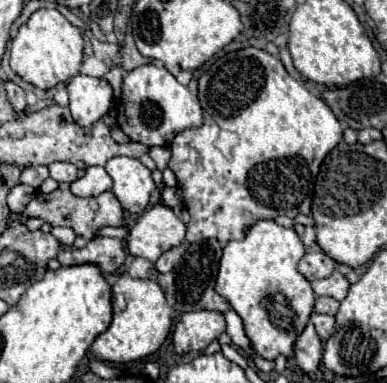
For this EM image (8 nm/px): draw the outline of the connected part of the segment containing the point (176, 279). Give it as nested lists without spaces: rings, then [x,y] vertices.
[[[206,239],[200,243],[190,243],[186,249],[186,255],[182,257],[182,261],[178,263],[178,267],[174,267],[174,271],[162,275],[152,267],[152,273],[156,277],[156,281],[160,283],[160,287],[166,293],[168,303],[180,311],[204,311],[204,309],[212,309],[212,311],[220,311],[226,313],[230,309],[230,305],[226,303],[226,299],[222,299],[216,291],[214,291],[214,283],[216,283],[216,275],[218,275],[218,263],[222,257],[222,243],[218,239]]]

